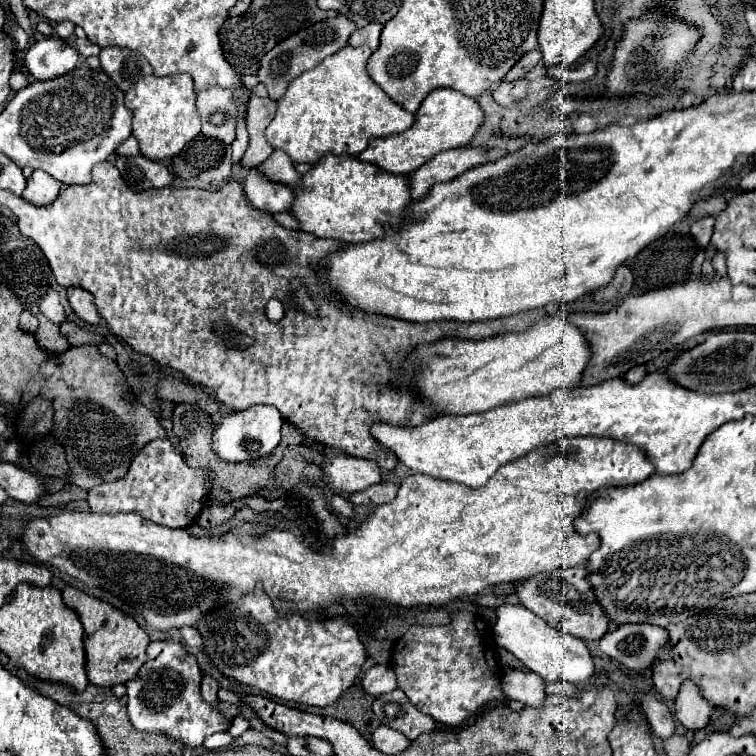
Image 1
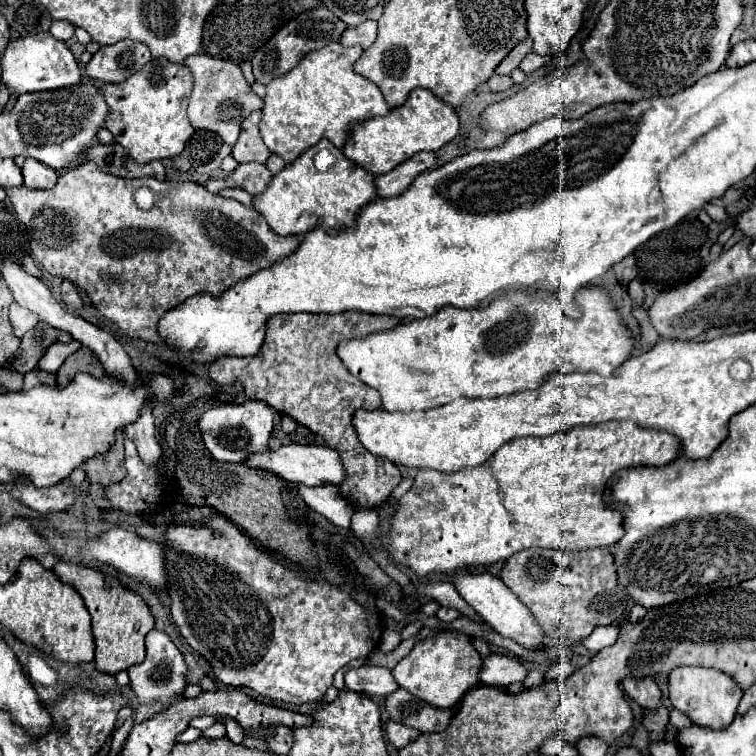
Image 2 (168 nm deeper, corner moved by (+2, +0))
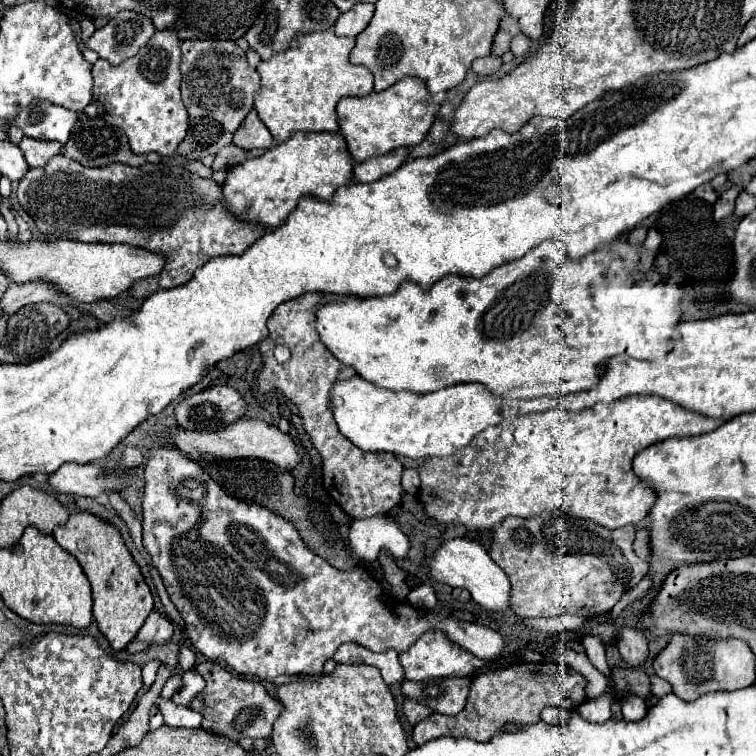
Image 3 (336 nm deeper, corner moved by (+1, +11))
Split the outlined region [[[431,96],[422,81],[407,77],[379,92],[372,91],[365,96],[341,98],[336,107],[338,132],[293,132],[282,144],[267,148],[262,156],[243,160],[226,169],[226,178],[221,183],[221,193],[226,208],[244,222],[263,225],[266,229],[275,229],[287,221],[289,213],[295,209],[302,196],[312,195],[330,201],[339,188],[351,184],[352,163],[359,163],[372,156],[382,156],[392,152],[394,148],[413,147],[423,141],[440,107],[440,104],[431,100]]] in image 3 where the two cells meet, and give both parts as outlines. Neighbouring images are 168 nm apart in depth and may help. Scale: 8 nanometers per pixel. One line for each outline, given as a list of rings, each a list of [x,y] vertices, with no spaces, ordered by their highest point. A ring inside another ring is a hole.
[[[407,77],[379,92],[341,98],[336,107],[338,133],[346,141],[352,160],[359,163],[392,152],[394,148],[413,147],[422,142],[440,107],[431,96],[422,81]]]
[[[293,132],[282,144],[270,146],[262,156],[243,160],[226,169],[226,178],[221,183],[224,204],[230,213],[244,222],[263,225],[266,229],[275,229],[287,221],[291,210],[295,209],[302,196],[312,195],[330,201],[333,194],[341,187],[352,182],[352,163],[354,161],[347,150],[347,143],[341,133]]]

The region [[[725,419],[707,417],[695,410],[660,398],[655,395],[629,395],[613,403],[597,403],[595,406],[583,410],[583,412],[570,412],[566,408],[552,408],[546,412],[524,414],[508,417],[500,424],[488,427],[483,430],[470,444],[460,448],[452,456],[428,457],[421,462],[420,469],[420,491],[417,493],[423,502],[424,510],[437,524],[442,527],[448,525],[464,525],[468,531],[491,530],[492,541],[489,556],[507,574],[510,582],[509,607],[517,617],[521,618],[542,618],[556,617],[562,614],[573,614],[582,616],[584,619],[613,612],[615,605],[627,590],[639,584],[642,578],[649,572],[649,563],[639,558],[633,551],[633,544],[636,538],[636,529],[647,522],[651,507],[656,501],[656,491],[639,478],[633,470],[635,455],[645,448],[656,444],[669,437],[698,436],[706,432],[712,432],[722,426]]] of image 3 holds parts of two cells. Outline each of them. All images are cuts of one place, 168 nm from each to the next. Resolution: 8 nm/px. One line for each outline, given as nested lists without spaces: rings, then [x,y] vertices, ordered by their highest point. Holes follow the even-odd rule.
[[[629,395],[620,400],[615,400],[613,403],[597,403],[587,410],[583,410],[583,412],[570,412],[566,408],[556,407],[546,412],[512,416],[502,420],[500,424],[483,430],[478,436],[475,436],[474,440],[471,440],[470,444],[467,444],[464,448],[460,448],[458,452],[452,453],[452,456],[434,456],[423,460],[420,469],[418,469],[421,484],[417,495],[423,502],[427,515],[437,524],[442,527],[464,525],[468,531],[473,532],[485,529],[491,530],[495,525],[499,525],[500,521],[503,521],[507,516],[518,516],[528,519],[537,516],[537,514],[545,510],[552,511],[555,509],[560,509],[562,512],[566,512],[569,516],[576,517],[577,519],[595,521],[596,524],[605,526],[605,528],[621,528],[628,526],[628,524],[635,525],[638,528],[647,522],[651,507],[653,507],[656,501],[656,491],[654,491],[647,481],[639,478],[639,475],[633,470],[635,455],[651,446],[651,444],[656,444],[669,437],[698,436],[706,432],[712,432],[716,428],[719,428],[719,426],[722,426],[724,422],[725,419],[707,417],[700,412],[678,406],[671,402],[671,400],[666,400],[655,395]]]
[[[560,509],[555,510],[545,510],[540,512],[537,516],[531,518],[524,518],[518,516],[507,516],[503,521],[500,521],[499,525],[495,525],[491,529],[492,541],[491,550],[488,550],[489,556],[494,560],[495,564],[498,564],[500,568],[507,574],[507,578],[510,582],[510,596],[509,596],[509,607],[512,612],[516,614],[517,617],[521,618],[542,618],[542,617],[556,617],[562,614],[573,614],[576,616],[582,616],[584,619],[591,618],[592,616],[597,616],[605,614],[608,612],[613,612],[615,605],[619,602],[619,599],[623,597],[623,594],[627,590],[631,590],[633,586],[639,584],[642,578],[649,572],[649,563],[639,558],[633,551],[633,544],[636,538],[637,527],[632,524],[628,526],[623,526],[621,528],[605,528],[605,526],[596,524],[595,521],[577,519],[576,517],[569,516],[566,512],[562,512]]]

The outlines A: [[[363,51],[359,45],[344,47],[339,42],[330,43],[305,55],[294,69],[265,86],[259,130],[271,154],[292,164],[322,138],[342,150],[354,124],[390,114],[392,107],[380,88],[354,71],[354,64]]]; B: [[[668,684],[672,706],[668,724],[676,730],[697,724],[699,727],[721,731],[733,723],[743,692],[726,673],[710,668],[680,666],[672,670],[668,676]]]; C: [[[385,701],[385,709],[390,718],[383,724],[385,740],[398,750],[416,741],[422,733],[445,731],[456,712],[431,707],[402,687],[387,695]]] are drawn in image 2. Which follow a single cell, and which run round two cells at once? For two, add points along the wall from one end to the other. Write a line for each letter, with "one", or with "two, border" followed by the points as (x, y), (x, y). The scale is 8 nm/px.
A: one
B: two, border (672, 708), (677, 708), (694, 723)
C: two, border (390, 720), (413, 727), (420, 734)

